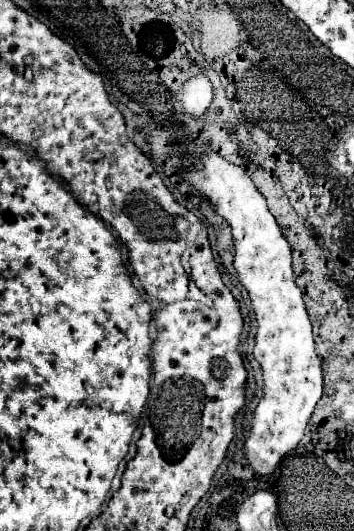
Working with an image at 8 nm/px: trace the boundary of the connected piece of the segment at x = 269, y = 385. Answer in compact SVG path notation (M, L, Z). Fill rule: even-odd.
M204 149L202 165L184 171L184 179L196 195L206 197L216 211L230 223L234 235L234 267L240 283L248 289L258 331L254 357L264 371L264 397L254 411L250 437L244 443L248 465L260 476L276 471L284 455L300 443L308 419L322 397L322 363L316 355L312 323L308 319L302 291L294 283L292 255L274 215L268 211L266 199L258 193L252 179L242 167L236 167Z

